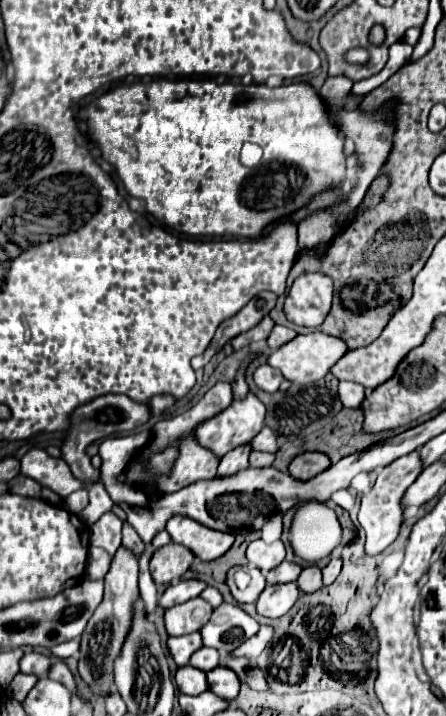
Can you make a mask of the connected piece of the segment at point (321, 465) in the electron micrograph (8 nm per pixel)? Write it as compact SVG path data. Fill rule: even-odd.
M304 452L300 456L296 456L292 460L292 464L288 466L288 472L296 478L296 480L312 480L314 476L318 476L320 472L324 472L326 468L330 468L330 458L326 454L320 452Z

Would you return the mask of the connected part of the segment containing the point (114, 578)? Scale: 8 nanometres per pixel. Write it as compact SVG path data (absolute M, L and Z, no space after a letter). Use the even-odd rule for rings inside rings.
M120 546L112 558L110 570L104 578L104 600L90 618L86 630L82 632L80 646L80 676L92 688L104 694L104 690L114 690L112 682L112 662L120 654L120 642L124 642L124 630L128 630L128 614L132 614L132 602L138 598L138 560L132 550Z

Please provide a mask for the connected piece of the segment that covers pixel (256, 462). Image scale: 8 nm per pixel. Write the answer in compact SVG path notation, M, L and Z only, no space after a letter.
M250 452L250 466L252 468L266 468L274 462L274 454L268 452Z

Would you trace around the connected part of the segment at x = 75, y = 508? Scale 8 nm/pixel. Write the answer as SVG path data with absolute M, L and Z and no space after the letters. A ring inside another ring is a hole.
M76 491L65 498L66 508L73 514L78 514L86 508L86 504L89 503L89 496L87 491Z

